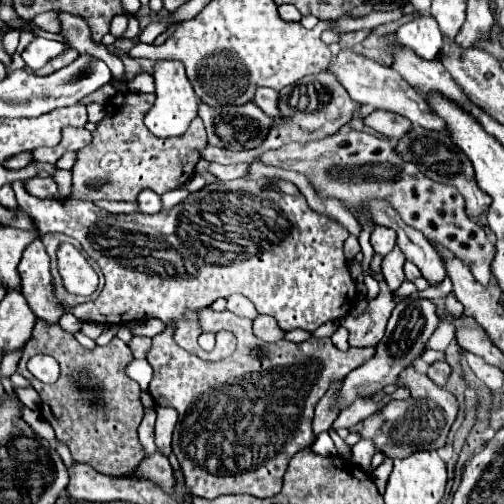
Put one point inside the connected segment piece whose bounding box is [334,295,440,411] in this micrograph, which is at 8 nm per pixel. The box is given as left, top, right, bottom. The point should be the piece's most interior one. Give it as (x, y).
(413, 321)

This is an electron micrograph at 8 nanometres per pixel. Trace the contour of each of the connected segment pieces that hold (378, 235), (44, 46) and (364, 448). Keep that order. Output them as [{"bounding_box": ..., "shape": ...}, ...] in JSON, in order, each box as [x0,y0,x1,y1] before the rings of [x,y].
[{"bounding_box":[370,227,396,255],"shape":[[[376,227],[370,235],[370,243],[378,255],[388,255],[396,247],[396,233],[388,227]]]},{"bounding_box":[22,37,68,69],"shape":[[[36,37],[24,51],[22,51],[22,59],[28,67],[32,69],[40,69],[44,67],[50,59],[54,59],[56,55],[62,55],[62,51],[66,51],[68,47],[60,41],[52,41],[52,39],[44,39],[44,37]]]},{"bounding_box":[352,439,374,471],"shape":[[[360,439],[354,447],[352,447],[352,453],[354,453],[354,457],[352,457],[352,461],[358,465],[358,467],[362,467],[362,469],[366,469],[368,471],[368,461],[372,459],[372,451],[374,451],[374,441],[372,439]]]}]

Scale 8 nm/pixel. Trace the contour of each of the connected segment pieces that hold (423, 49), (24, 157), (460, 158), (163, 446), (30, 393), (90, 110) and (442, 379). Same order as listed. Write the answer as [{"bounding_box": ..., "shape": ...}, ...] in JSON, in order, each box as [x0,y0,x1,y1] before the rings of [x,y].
[{"bounding_box":[396,15,442,61],"shape":[[[416,15],[398,29],[396,39],[428,61],[438,59],[442,53],[442,33],[432,15]]]},{"bounding_box":[4,153,32,171],"shape":[[[22,153],[22,155],[16,155],[16,157],[8,159],[8,161],[4,163],[4,167],[18,171],[18,169],[24,169],[28,163],[32,163],[32,153]]]},{"bounding_box":[396,125,492,217],"shape":[[[414,125],[414,127],[398,141],[396,147],[398,147],[398,151],[402,153],[402,157],[404,157],[406,161],[416,163],[418,169],[420,169],[426,177],[430,177],[430,179],[434,179],[434,181],[438,181],[438,183],[454,185],[454,187],[462,193],[462,197],[466,199],[466,213],[468,213],[470,217],[476,217],[476,215],[484,213],[484,211],[488,209],[488,205],[492,203],[490,195],[486,195],[486,193],[478,187],[478,183],[476,183],[476,179],[474,179],[474,169],[472,169],[470,159],[468,159],[458,147],[454,147],[452,139],[450,139],[446,133],[442,133],[442,131],[426,131],[426,129],[422,129],[422,127]]]},{"bounding_box":[156,407,178,457],"shape":[[[158,407],[158,419],[156,419],[156,447],[168,457],[172,453],[170,449],[170,439],[172,439],[172,431],[174,425],[178,421],[178,413],[170,407]]]},{"bounding_box":[14,387,40,409],"shape":[[[14,387],[14,391],[16,391],[16,395],[20,397],[20,401],[22,401],[24,405],[28,405],[30,409],[38,409],[40,399],[38,399],[38,393],[36,393],[32,387],[26,387],[26,389],[22,389],[22,387]]]},{"bounding_box":[86,103,104,124],"shape":[[[88,103],[86,109],[90,123],[97,124],[104,119],[104,105],[100,105],[100,103]]]},{"bounding_box":[428,361,450,387],"shape":[[[436,361],[436,363],[432,363],[430,365],[430,369],[428,369],[428,377],[436,383],[436,385],[440,385],[440,387],[444,387],[446,385],[446,381],[448,381],[448,377],[450,377],[450,365],[446,363],[446,361]]]}]

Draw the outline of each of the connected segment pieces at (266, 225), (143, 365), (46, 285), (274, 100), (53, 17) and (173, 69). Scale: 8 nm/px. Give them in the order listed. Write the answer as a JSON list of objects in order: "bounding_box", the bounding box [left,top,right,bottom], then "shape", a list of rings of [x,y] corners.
[{"bounding_box":[12,179,356,353],"shape":[[[232,179],[190,193],[186,201],[170,211],[156,215],[112,215],[96,203],[72,197],[62,201],[38,199],[26,191],[24,181],[12,183],[12,189],[18,197],[18,209],[32,217],[38,231],[62,231],[78,239],[84,251],[102,269],[106,285],[98,299],[70,309],[80,321],[120,325],[156,317],[164,323],[170,321],[176,327],[174,339],[182,349],[198,353],[198,335],[202,331],[194,311],[212,305],[218,297],[242,293],[254,303],[258,313],[272,315],[284,331],[300,327],[310,333],[326,321],[342,319],[354,305],[356,289],[342,253],[342,245],[350,233],[338,221],[314,213],[304,197],[266,191],[256,181],[248,179]]]},{"bounding_box":[126,359,153,391],"shape":[[[134,359],[127,365],[126,374],[140,385],[142,391],[146,391],[153,376],[153,369],[147,359]]]},{"bounding_box":[18,241,66,317],"shape":[[[34,241],[26,247],[24,257],[18,265],[22,275],[22,295],[26,297],[30,309],[36,317],[60,317],[66,309],[62,309],[52,295],[52,277],[50,277],[50,257],[42,245],[42,241]]]},{"bounding_box":[254,87,278,117],"shape":[[[260,87],[256,93],[254,93],[254,101],[256,105],[268,115],[268,117],[278,117],[278,93],[274,89],[266,89],[266,87]]]},{"bounding_box":[34,11,60,33],"shape":[[[46,11],[42,15],[36,15],[34,23],[36,23],[36,27],[40,27],[44,31],[50,31],[50,33],[58,33],[58,29],[60,29],[58,15],[54,11]]]},{"bounding_box":[144,59,200,137],"shape":[[[160,59],[160,61],[154,61],[152,77],[154,77],[154,83],[156,83],[156,101],[154,101],[152,109],[148,111],[144,125],[156,137],[178,137],[178,135],[186,133],[190,121],[198,113],[198,103],[200,103],[200,99],[194,95],[190,81],[186,79],[186,69],[178,61]]]}]

